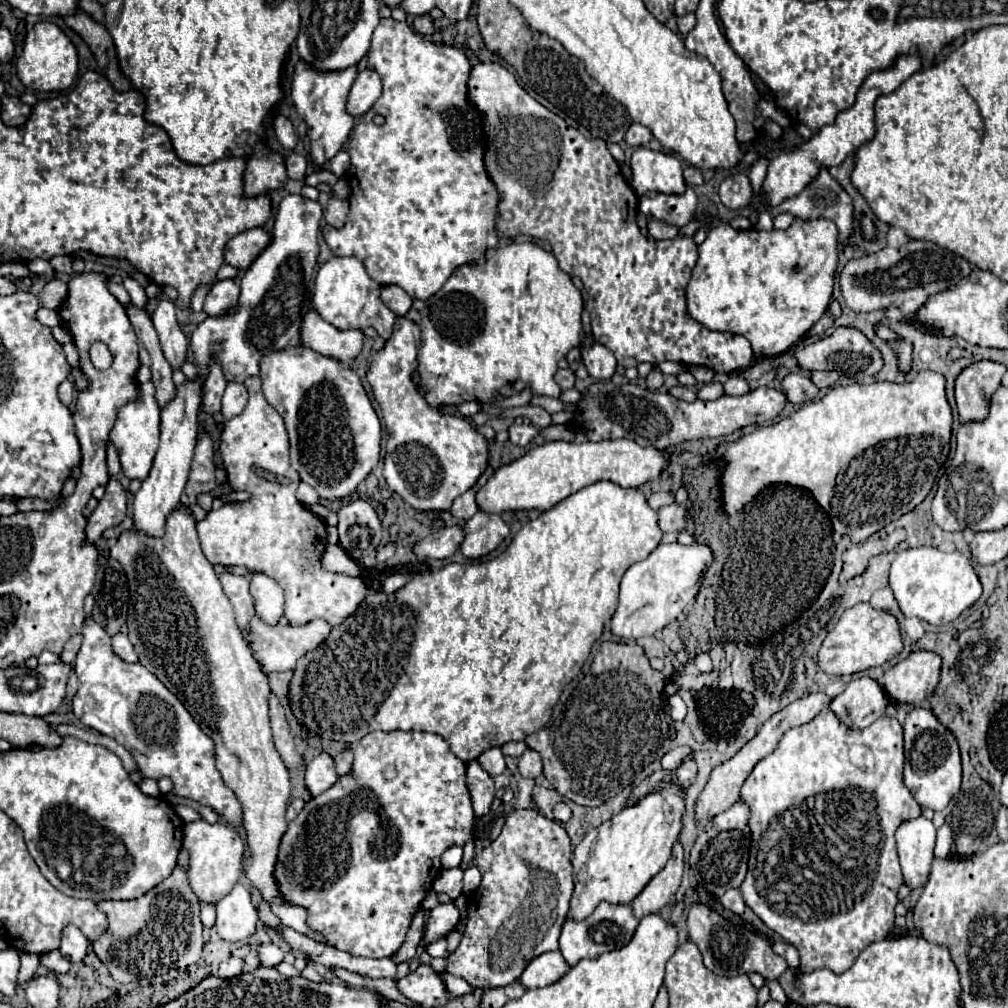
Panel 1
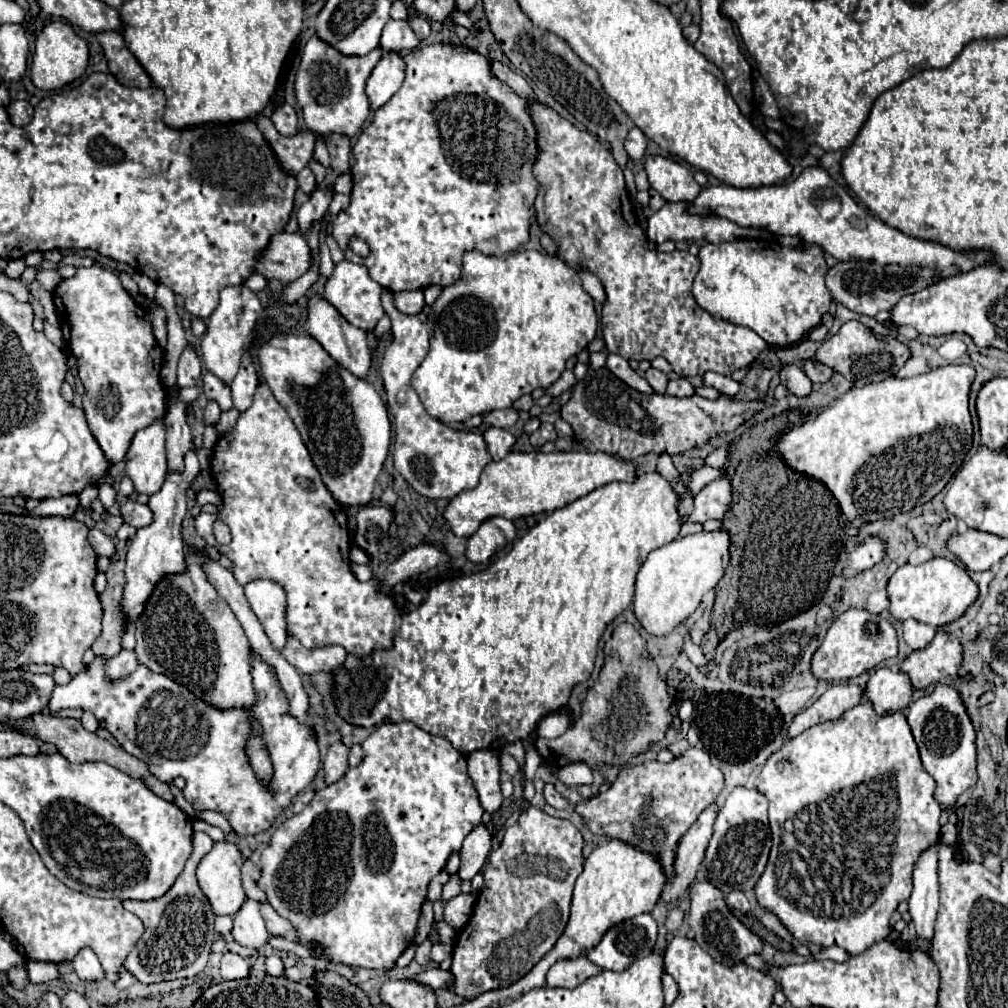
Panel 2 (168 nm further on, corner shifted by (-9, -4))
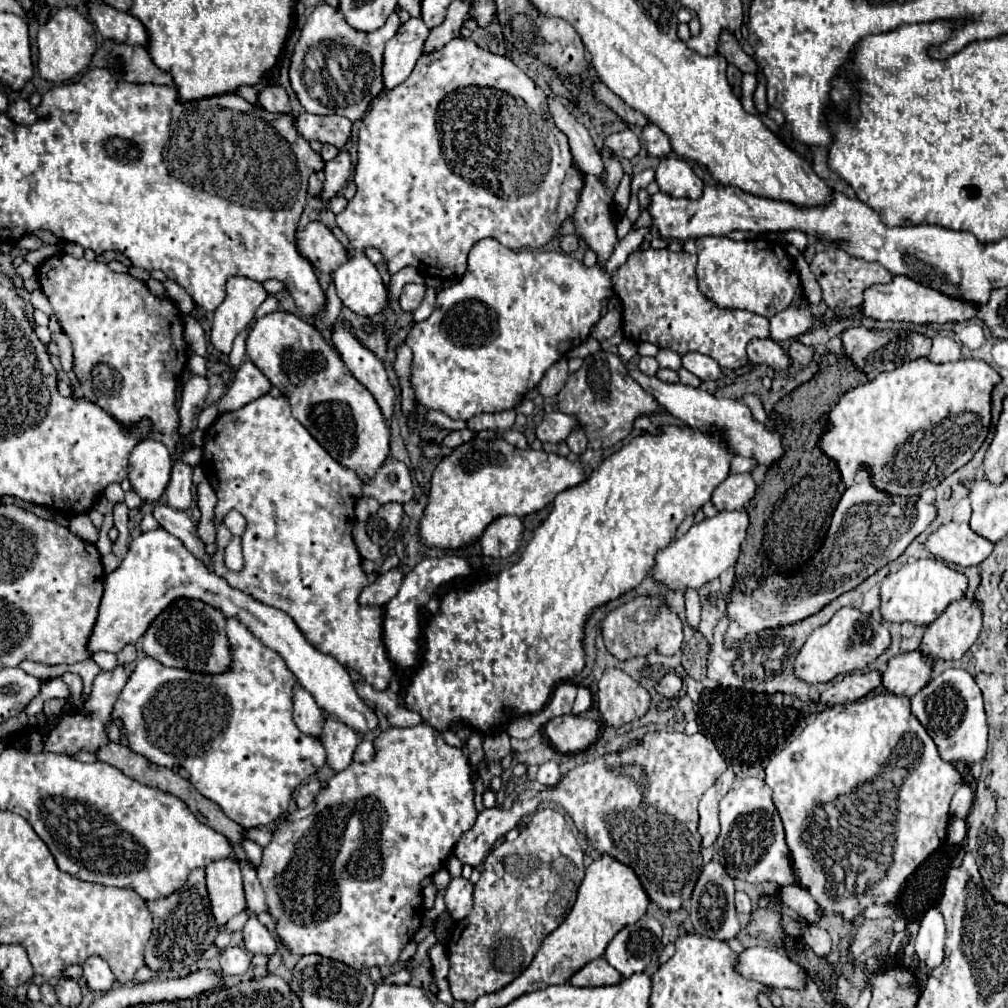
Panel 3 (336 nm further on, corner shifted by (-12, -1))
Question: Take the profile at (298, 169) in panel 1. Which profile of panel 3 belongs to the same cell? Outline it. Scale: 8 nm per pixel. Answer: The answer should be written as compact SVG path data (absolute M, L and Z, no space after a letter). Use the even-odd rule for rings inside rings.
M316 171L308 177L308 193L318 197L322 191L322 183L324 183L324 171Z

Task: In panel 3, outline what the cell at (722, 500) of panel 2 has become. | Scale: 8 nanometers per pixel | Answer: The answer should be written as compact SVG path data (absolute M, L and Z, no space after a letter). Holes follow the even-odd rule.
M750 473L728 475L714 491L712 503L718 511L736 511L744 509L744 505L754 497L756 483L752 481Z

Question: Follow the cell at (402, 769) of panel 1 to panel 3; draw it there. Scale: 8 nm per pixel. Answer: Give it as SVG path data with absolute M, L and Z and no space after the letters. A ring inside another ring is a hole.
M424 723L406 727L406 729L390 727L374 739L374 747L376 747L376 755L372 761L350 763L344 771L336 773L326 783L326 787L318 793L318 797L314 799L314 803L310 807L296 809L294 813L288 813L278 821L278 825L274 829L274 837L268 843L268 847L264 847L264 857L258 867L258 881L262 883L262 887L266 891L268 911L276 919L276 931L278 931L284 947L296 955L318 953L318 955L342 961L354 969L386 967L386 965L394 965L398 961L402 947L408 941L412 941L412 937L416 935L416 931L422 925L422 917L424 917L422 885L420 885L422 879L434 875L436 871L440 871L444 867L444 863L450 857L452 849L456 847L458 839L474 827L476 817L478 817L478 811L474 807L474 781L472 781L468 761L466 761L462 749L450 747L438 731L434 731L432 727L426 727Z

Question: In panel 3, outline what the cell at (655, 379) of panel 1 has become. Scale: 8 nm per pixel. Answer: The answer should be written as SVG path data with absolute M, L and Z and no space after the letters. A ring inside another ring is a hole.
M640 357L638 369L640 369L644 375L656 375L656 371L658 371L660 367L658 367L658 361L656 361L654 357Z

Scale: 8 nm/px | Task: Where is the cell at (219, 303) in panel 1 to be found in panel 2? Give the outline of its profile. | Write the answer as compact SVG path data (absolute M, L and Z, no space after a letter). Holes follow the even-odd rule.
M229 286L221 292L221 302L217 310L211 314L207 330L203 334L201 352L203 352L203 362L207 370L219 376L225 384L231 384L231 380L239 372L243 346L247 344L247 338L253 334L255 322L261 318L261 314L263 314L263 306L257 294L251 292L247 286Z

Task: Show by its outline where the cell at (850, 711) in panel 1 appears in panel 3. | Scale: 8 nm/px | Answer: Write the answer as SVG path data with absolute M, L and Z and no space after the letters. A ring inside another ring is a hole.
M920 651L896 655L882 673L882 685L898 697L914 697L928 683L930 669L932 659L926 659Z

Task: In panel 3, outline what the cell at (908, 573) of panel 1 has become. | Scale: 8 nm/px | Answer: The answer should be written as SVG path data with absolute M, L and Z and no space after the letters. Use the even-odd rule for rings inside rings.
M926 557L918 559L914 563L904 565L896 573L886 575L880 587L880 611L886 621L892 623L904 623L910 621L914 625L930 625L936 621L950 603L960 601L968 589L968 579L964 573L952 569L946 561Z

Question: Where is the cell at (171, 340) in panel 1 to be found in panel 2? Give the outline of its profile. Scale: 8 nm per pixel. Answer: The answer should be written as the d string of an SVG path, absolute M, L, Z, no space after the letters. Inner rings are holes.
M187 346L179 358L179 366L177 366L177 386L179 388L187 388L187 386L195 386L199 382L201 376L201 364L197 354L193 352L191 346Z

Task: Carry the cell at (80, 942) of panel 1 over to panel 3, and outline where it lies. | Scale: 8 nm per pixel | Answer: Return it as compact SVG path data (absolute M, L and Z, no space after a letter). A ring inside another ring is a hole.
M88 957L84 963L84 979L92 991L108 991L114 983L114 975L102 957Z

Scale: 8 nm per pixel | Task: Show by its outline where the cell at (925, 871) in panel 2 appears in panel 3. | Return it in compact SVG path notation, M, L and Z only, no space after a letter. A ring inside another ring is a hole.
M928 909L920 919L920 929L916 935L916 955L930 971L944 959L944 917L940 909Z

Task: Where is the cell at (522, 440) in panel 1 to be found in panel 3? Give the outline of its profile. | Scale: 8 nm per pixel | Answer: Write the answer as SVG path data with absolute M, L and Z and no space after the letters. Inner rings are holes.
M554 411L542 419L542 423L536 429L536 437L540 441L550 441L550 443L560 443L568 437L570 429L578 427L578 421L570 415L564 415L560 411Z

